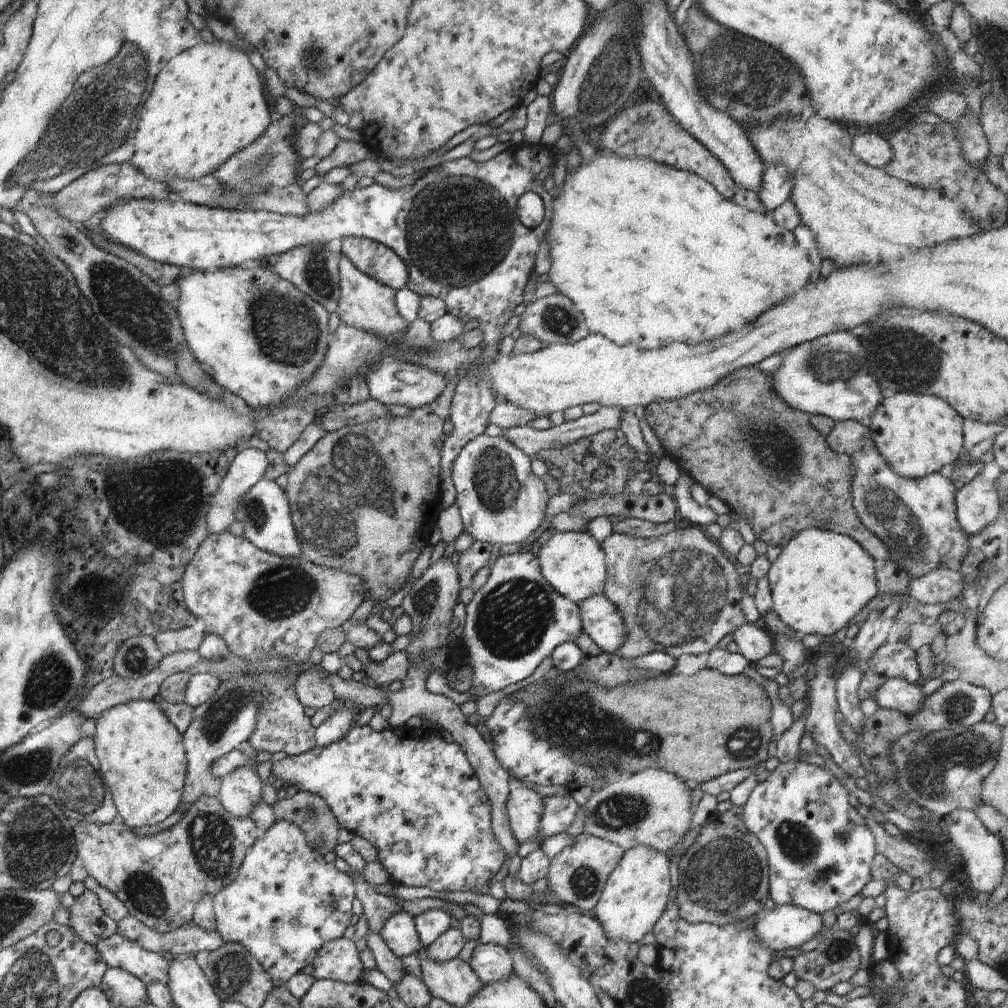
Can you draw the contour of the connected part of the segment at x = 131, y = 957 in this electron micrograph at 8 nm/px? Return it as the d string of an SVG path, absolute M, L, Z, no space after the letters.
M117 933L100 940L94 948L109 968L122 968L144 985L152 982L168 983L169 962L165 958L159 953L144 950L136 942L130 942Z

